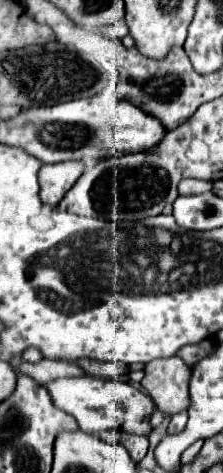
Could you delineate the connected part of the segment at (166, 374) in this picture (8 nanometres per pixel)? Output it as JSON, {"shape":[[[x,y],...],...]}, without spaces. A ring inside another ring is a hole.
{"shape":[[[179,356],[153,360],[145,364],[143,372],[141,386],[149,392],[163,414],[173,416],[189,408],[191,368]]]}

